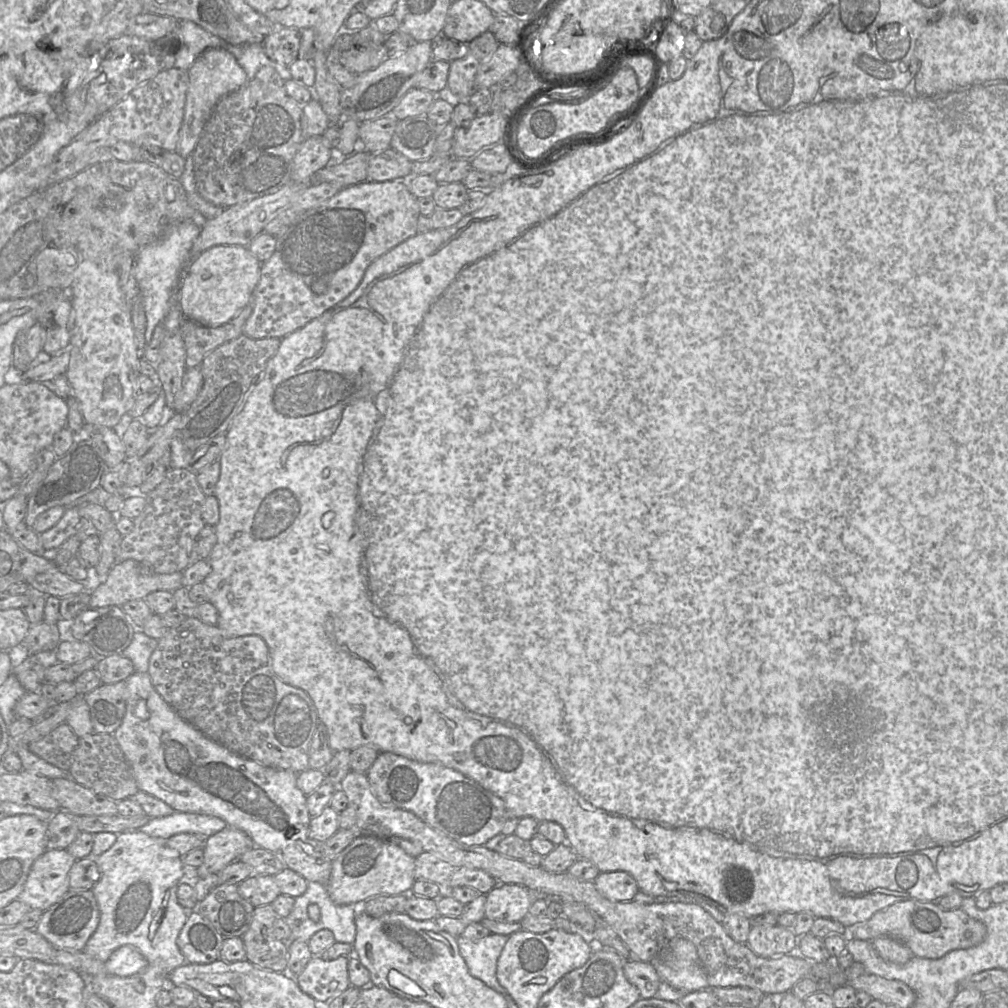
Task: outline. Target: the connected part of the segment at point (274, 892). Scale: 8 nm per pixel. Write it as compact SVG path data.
M271 875L248 877L238 884L238 893L255 908L271 904L281 894L274 876Z

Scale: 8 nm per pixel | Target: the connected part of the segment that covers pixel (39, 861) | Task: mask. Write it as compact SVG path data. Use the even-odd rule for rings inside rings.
M46 849L32 864L17 899L31 909L47 910L69 889L69 871L75 859L66 849Z

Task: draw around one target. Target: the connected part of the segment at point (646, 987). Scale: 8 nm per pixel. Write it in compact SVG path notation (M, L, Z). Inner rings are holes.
M634 958L626 960L623 969L626 979L639 990L641 998L656 996L661 980L651 962Z

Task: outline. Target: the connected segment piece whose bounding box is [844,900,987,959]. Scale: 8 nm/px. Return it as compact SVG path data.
M904 900L877 911L866 921L845 927L844 938L846 941L852 938L872 941L879 936L887 936L902 942L916 957L938 959L952 950L967 949L979 945L985 939L986 934L987 928L985 924L970 917L961 908L944 910L937 902Z

